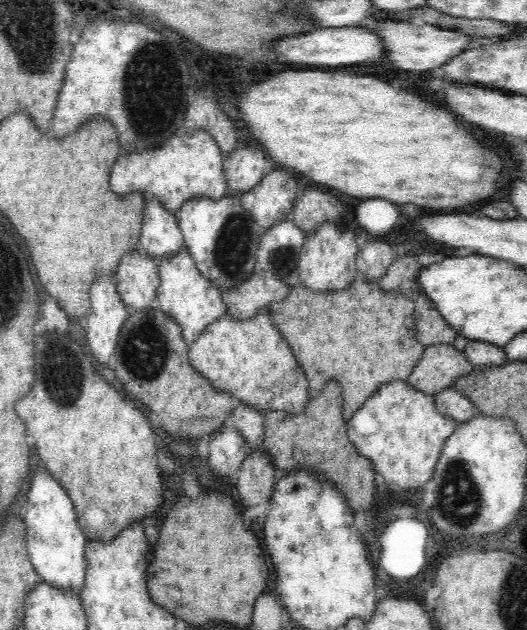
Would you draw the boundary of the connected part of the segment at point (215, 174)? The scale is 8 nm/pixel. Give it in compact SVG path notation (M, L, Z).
M202 129L194 130L192 134L186 134L182 138L172 137L168 142L163 142L160 148L153 151L140 151L122 153L112 168L112 193L128 200L130 194L140 193L144 200L156 198L168 213L178 217L180 207L188 200L196 197L220 198L226 191L226 179L224 179L223 154L218 143L212 139L210 133Z

